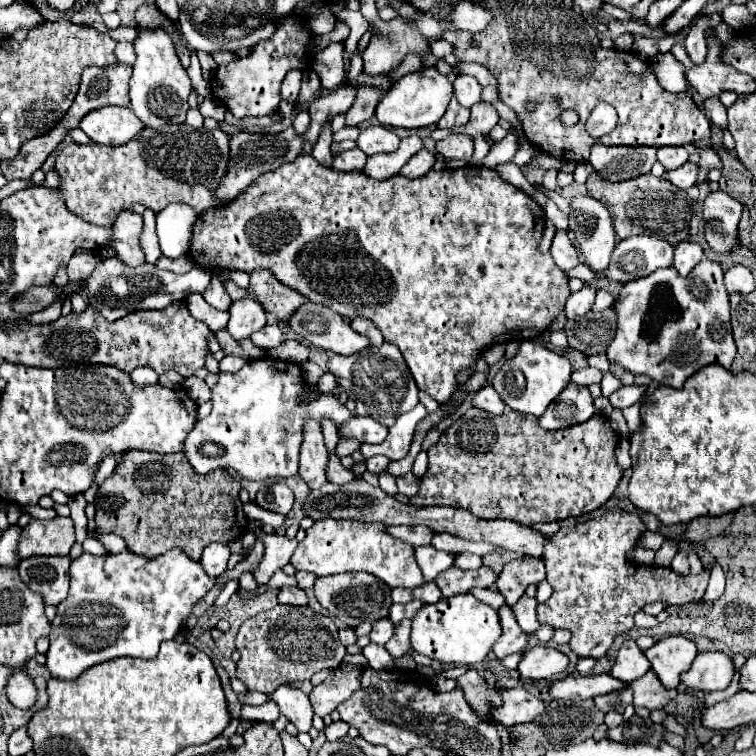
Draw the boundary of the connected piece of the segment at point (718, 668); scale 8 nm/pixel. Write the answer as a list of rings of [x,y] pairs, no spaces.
[[[699,652],[693,666],[681,674],[681,682],[707,692],[725,690],[733,678],[733,664],[723,652]]]

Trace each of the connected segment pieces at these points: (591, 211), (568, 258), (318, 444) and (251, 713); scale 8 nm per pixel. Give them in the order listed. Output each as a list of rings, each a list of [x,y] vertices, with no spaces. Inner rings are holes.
[[[577,196],[571,202],[569,226],[587,266],[595,274],[603,272],[605,266],[609,266],[613,248],[617,246],[617,236],[605,204],[591,196]]]
[[[565,230],[555,232],[553,244],[551,244],[551,256],[563,272],[567,272],[579,264],[579,252]]]
[[[305,420],[305,440],[301,444],[299,476],[307,482],[311,490],[321,488],[325,478],[325,468],[329,462],[329,452],[323,444],[323,432],[319,420]]]
[[[265,702],[261,706],[243,706],[241,708],[241,718],[243,720],[261,720],[261,722],[273,722],[281,712],[275,708],[277,704]]]

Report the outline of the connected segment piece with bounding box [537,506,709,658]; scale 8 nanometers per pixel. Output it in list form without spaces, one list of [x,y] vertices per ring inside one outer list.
[[[615,506],[615,508],[611,508],[609,512],[605,512],[603,516],[597,516],[597,518],[587,520],[587,522],[581,522],[579,526],[577,526],[577,524],[575,524],[575,526],[563,526],[563,528],[551,538],[551,542],[545,546],[545,556],[543,556],[543,560],[547,558],[547,582],[553,586],[553,596],[551,596],[547,602],[539,604],[539,608],[537,608],[537,620],[539,620],[539,624],[549,624],[549,626],[555,626],[555,628],[567,628],[567,630],[571,632],[569,646],[571,646],[571,650],[573,650],[579,658],[601,658],[601,656],[605,656],[605,652],[609,650],[609,646],[611,646],[611,642],[615,640],[615,636],[619,636],[619,634],[623,634],[623,632],[627,632],[627,630],[633,628],[633,616],[635,616],[639,610],[643,610],[645,604],[651,604],[651,602],[687,604],[687,602],[693,602],[693,600],[701,600],[701,598],[703,598],[705,588],[707,588],[707,580],[709,580],[709,572],[703,570],[699,576],[693,576],[693,574],[681,576],[681,574],[673,572],[671,568],[643,566],[643,564],[635,564],[635,562],[629,562],[629,560],[627,560],[627,552],[635,546],[635,542],[637,542],[637,538],[639,538],[639,532],[645,532],[645,530],[647,530],[647,528],[645,528],[645,524],[641,522],[641,518],[639,518],[637,514],[625,512],[623,508]]]

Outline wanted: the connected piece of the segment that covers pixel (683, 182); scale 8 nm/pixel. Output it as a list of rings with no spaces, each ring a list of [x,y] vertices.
[[[687,162],[681,168],[675,168],[673,172],[665,172],[665,178],[677,188],[687,190],[697,182],[697,166],[693,162]]]

